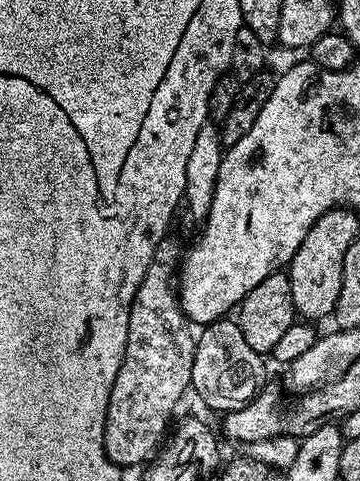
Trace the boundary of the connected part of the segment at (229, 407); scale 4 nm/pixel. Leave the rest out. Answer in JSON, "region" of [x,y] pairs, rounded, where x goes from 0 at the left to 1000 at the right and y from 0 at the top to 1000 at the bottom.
{"region":[[[617,661],[567,676],[544,692],[547,717],[531,761],[531,807],[581,848],[606,861],[650,857],[686,844],[728,813],[736,790],[736,757],[728,734],[697,728],[675,686],[664,686],[656,663]]]}

